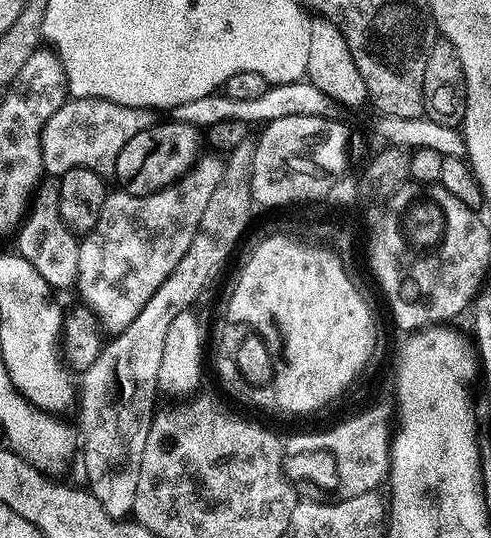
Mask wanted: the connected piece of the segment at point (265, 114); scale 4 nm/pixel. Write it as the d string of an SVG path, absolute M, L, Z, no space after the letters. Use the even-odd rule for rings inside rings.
M309 81L296 83L275 83L267 86L265 93L256 97L256 101L232 101L224 93L215 93L196 97L196 101L184 101L184 105L169 108L168 119L172 123L187 123L199 129L216 125L216 121L235 119L251 125L265 125L280 117L316 117L317 115L331 116L335 104L321 92L316 85ZM258 123L258 124L257 124Z

